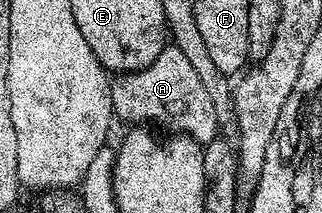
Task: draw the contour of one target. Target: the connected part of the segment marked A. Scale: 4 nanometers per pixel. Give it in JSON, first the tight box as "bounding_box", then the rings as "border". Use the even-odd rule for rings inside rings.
{"bounding_box":[111,46,220,144],"border":[[[165,46],[149,66],[139,72],[125,72],[111,80],[111,110],[116,117],[128,120],[131,126],[147,126],[150,120],[164,120],[182,135],[192,136],[199,144],[208,144],[220,131],[213,101],[204,83],[193,70],[189,58],[174,46]]]}

